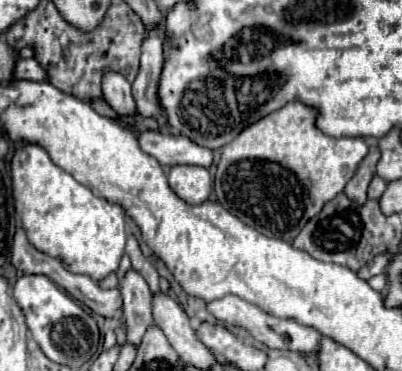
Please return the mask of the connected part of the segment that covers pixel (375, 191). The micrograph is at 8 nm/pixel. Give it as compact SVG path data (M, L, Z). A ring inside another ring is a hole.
M374 176L372 182L370 182L370 188L368 188L368 198L370 200L378 200L386 190L386 180L382 180L380 176Z

